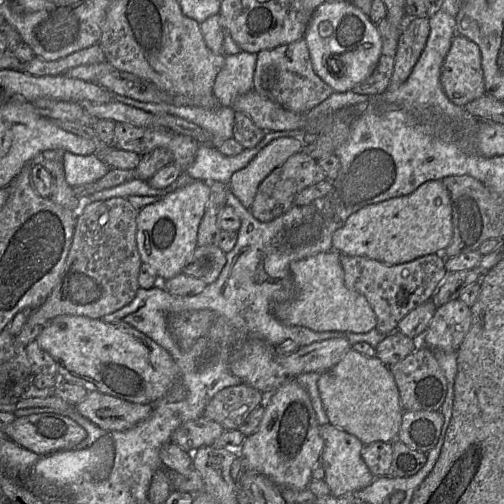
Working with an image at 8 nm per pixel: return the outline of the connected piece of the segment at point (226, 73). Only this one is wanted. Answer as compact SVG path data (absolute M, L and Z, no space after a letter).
M241 51L225 57L225 64L214 83L213 94L220 106L231 107L239 96L253 89L257 54Z

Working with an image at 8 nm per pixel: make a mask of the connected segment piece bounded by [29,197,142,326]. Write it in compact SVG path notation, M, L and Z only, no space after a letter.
M122 197L84 202L77 213L73 240L63 270L47 299L30 313L29 322L44 326L62 315L102 319L105 315L128 305L140 288L138 276L142 261L136 244L138 213L139 210Z

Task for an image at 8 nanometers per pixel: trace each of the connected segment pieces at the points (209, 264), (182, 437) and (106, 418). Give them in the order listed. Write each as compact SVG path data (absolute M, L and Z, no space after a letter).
M218 245L198 246L182 272L209 285L217 280L226 261L226 253Z
M201 416L176 428L170 441L193 453L200 447L212 445L223 432L225 429L220 424Z
M91 391L75 405L75 409L103 430L125 431L146 420L151 415L153 406Z

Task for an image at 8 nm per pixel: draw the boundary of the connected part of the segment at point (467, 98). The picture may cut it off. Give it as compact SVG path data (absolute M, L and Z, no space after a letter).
M455 35L440 74L442 88L449 100L464 107L486 94L478 45L462 35Z

